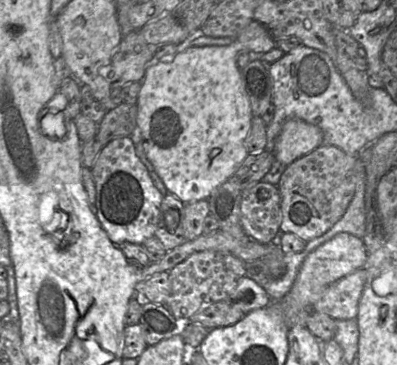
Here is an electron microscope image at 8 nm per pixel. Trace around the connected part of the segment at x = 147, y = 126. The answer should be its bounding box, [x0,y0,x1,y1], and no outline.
[137,40,252,204]

